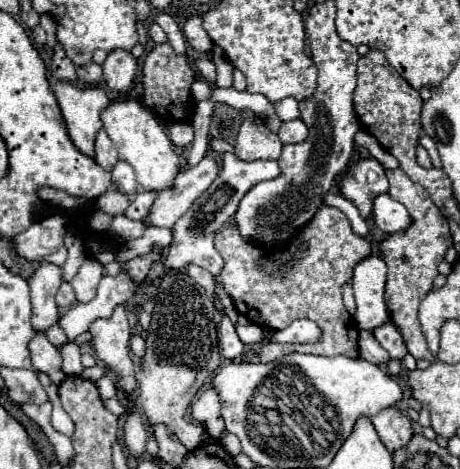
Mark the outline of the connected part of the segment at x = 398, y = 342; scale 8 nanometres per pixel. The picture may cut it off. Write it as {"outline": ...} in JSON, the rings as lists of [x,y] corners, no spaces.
{"outline":[[[385,323],[383,327],[377,327],[373,331],[373,335],[389,351],[391,359],[403,359],[403,355],[407,353],[403,335],[399,333],[399,329],[393,323]]]}

